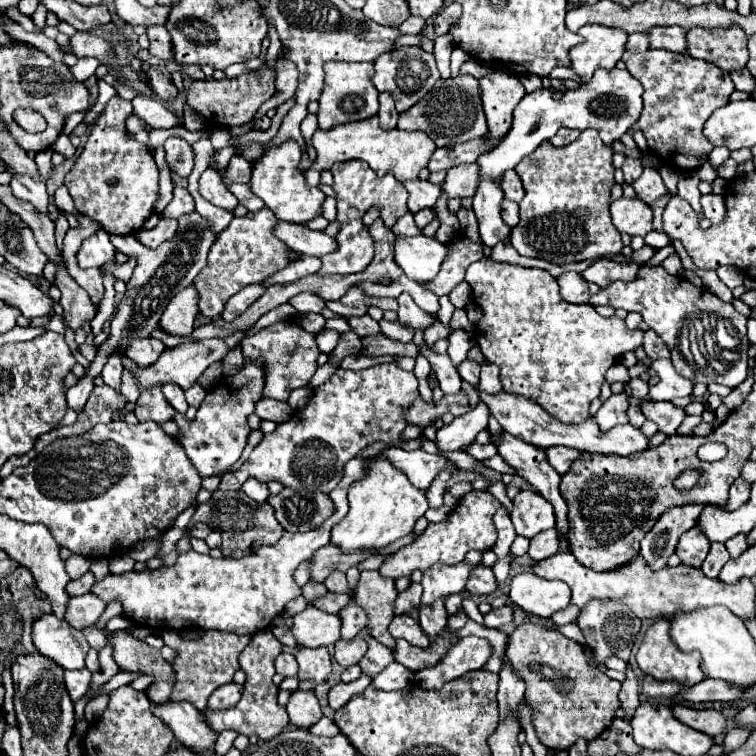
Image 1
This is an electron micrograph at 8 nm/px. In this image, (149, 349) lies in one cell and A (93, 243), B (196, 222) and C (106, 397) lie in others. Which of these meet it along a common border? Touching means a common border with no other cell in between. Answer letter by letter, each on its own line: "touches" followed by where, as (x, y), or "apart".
A: apart
B: touches (134, 339)
C: apart

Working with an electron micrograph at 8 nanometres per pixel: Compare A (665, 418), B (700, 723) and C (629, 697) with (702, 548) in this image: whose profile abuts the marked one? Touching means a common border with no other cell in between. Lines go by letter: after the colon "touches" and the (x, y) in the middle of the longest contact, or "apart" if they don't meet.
A: apart
B: apart
C: apart

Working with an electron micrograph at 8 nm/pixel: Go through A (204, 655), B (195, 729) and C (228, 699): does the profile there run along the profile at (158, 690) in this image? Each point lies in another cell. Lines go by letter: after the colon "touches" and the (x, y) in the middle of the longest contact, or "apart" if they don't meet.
A: touches (173, 680)
B: touches (160, 702)
C: apart

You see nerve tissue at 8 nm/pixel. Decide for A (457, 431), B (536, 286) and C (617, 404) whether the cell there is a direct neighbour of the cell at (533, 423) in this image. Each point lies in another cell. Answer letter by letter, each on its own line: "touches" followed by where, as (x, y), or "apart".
A: touches (486, 406)
B: touches (544, 409)
C: touches (609, 429)

